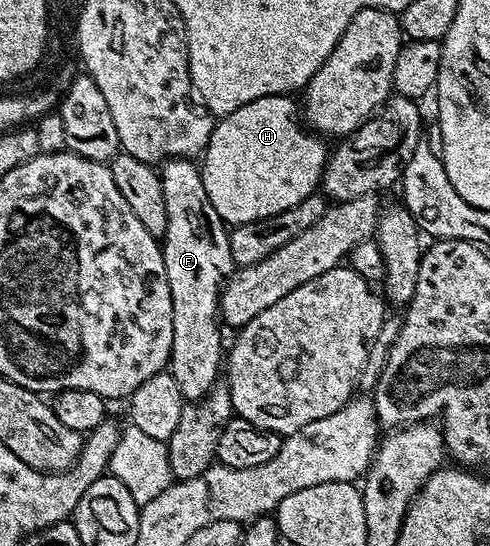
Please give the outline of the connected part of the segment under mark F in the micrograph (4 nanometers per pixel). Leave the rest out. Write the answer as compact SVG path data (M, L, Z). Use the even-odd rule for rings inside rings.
M168 159L159 168L160 180L162 181L162 197L166 197L166 233L162 240L162 250L164 252L164 264L166 265L166 281L170 281L170 301L172 302L172 320L174 321L174 341L172 342L172 352L168 358L167 370L178 381L178 389L183 393L185 400L200 401L205 398L204 394L216 383L216 374L222 371L222 351L220 355L220 327L222 328L222 292L234 270L234 264L230 257L230 241L228 240L229 228L222 217L210 205L206 197L206 185L200 176L200 168L190 159Z

